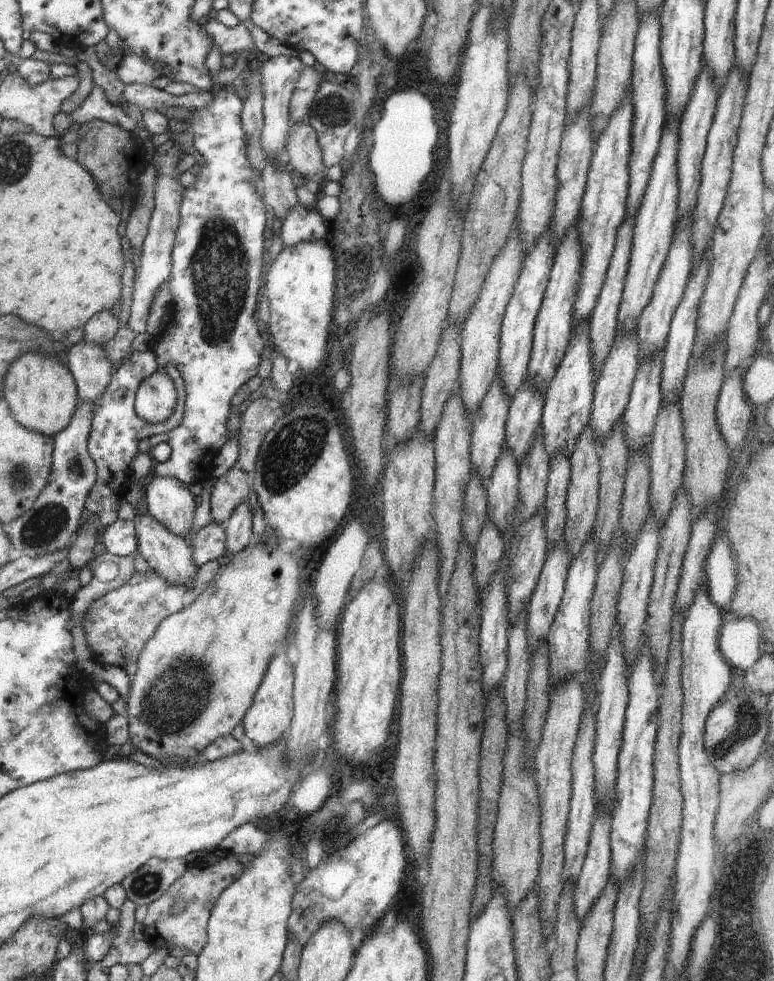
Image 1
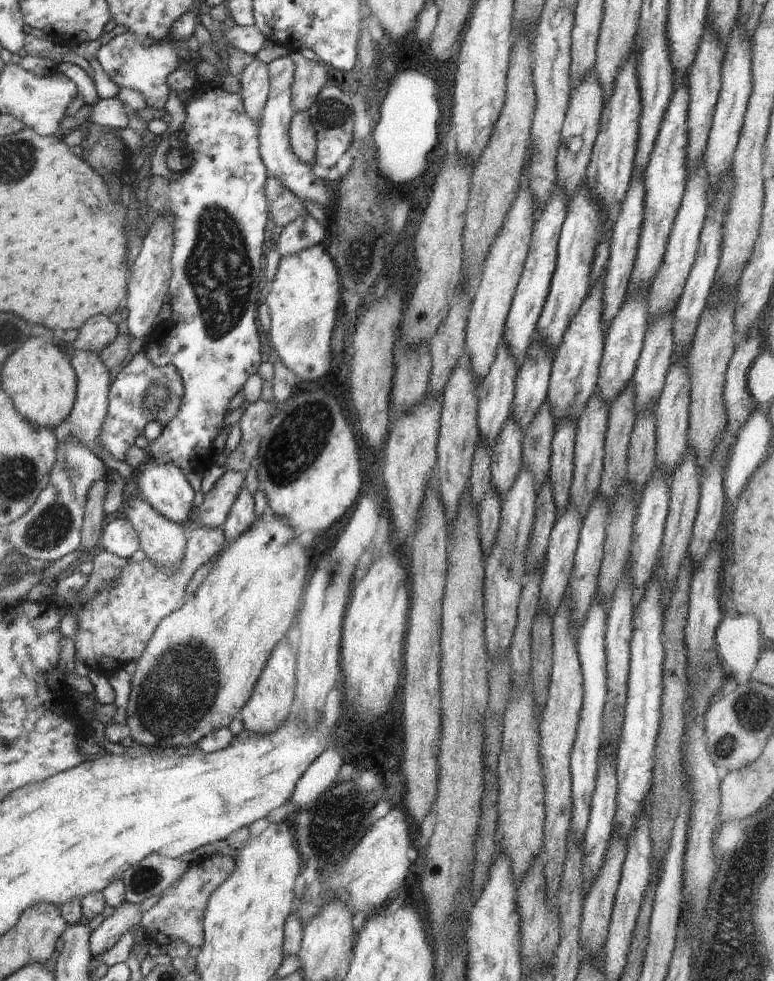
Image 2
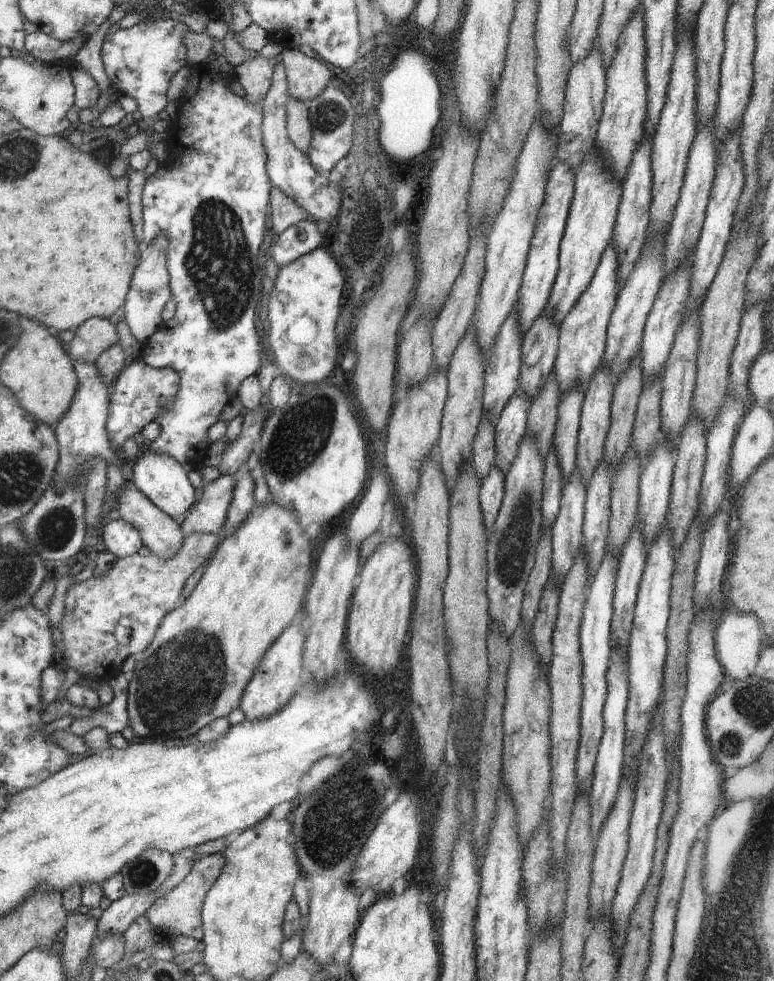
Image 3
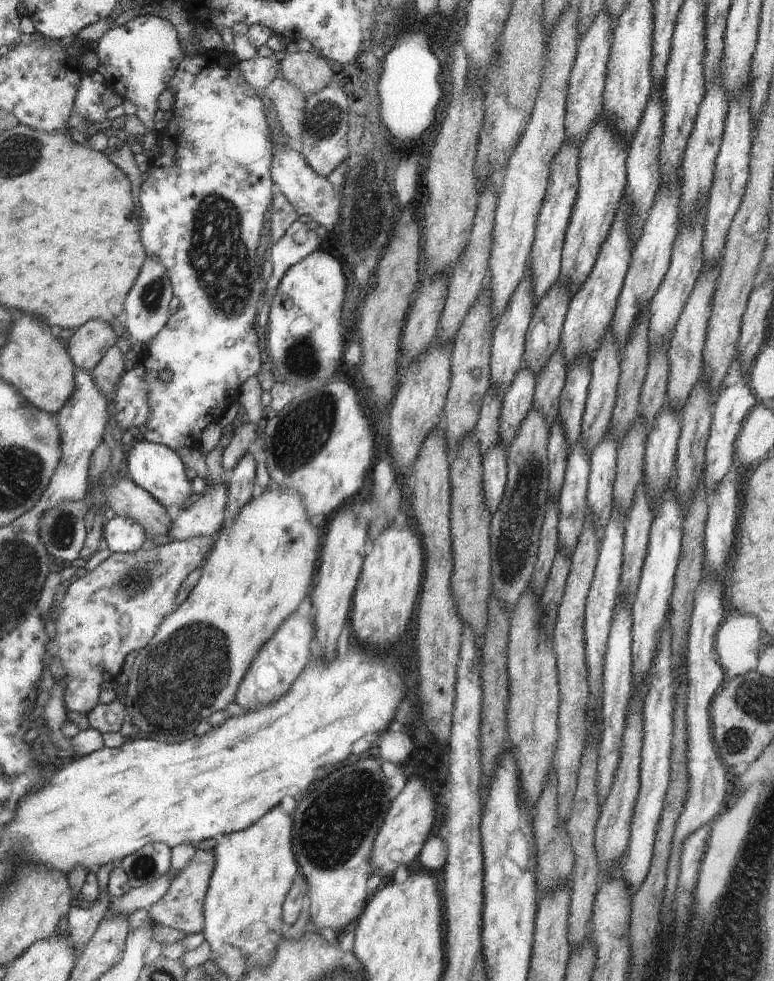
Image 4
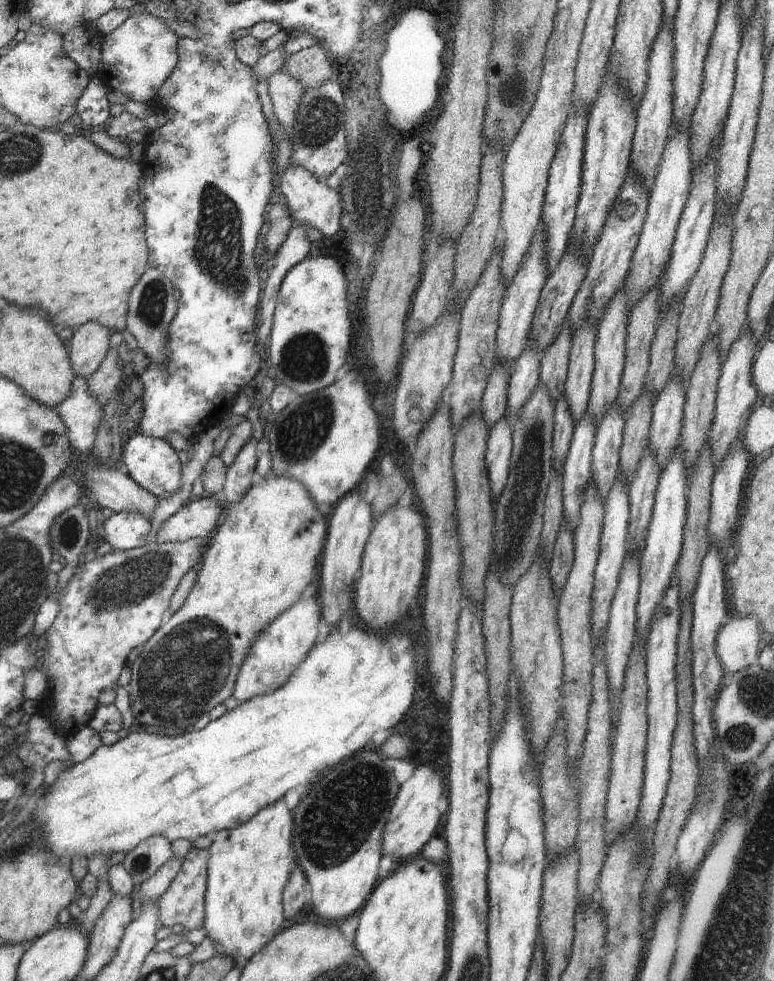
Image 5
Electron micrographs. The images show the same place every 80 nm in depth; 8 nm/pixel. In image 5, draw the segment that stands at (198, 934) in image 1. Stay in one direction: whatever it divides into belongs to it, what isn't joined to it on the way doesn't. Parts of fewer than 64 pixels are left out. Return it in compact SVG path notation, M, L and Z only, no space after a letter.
M192 847L186 858L183 859L175 879L171 882L168 890L157 900L158 920L162 926L184 932L204 926L208 859L209 850L196 847Z

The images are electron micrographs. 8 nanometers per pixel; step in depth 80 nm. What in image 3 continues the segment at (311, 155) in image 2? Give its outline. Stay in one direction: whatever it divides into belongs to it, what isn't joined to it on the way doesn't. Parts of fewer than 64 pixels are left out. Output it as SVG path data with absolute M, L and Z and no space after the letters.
M289 96L286 105L287 133L292 144L306 156L311 145L311 130L307 104Z

